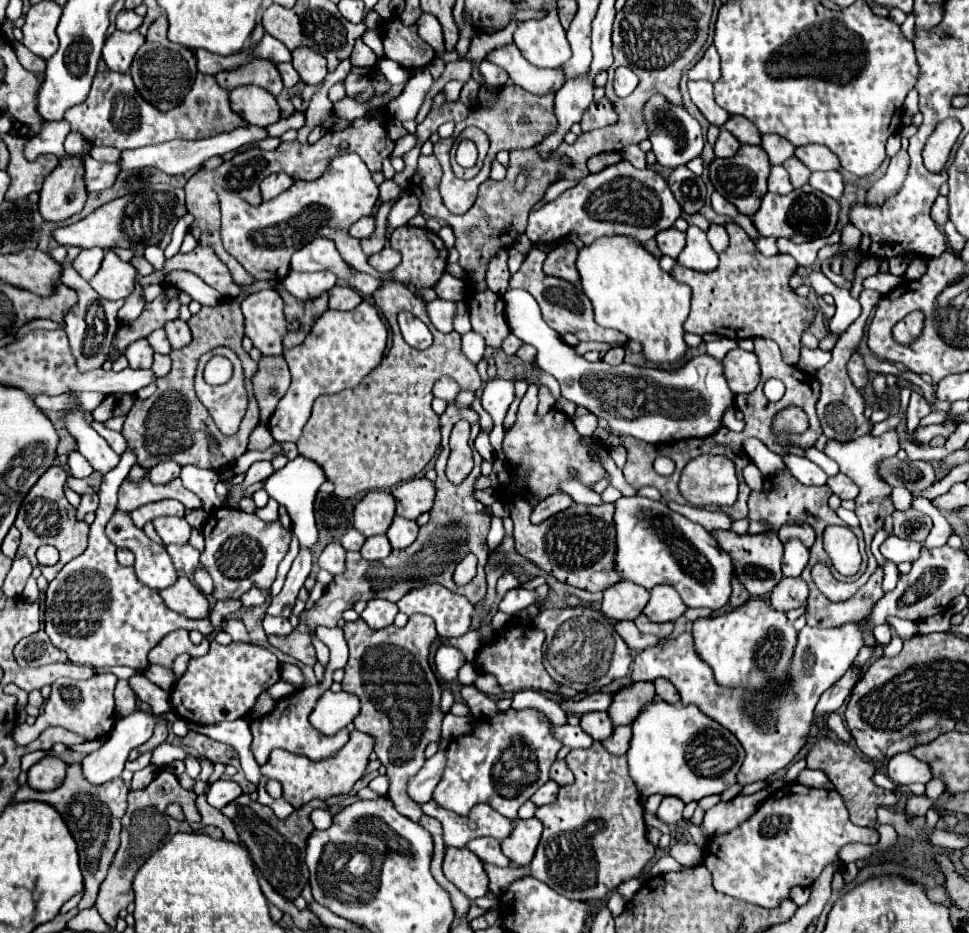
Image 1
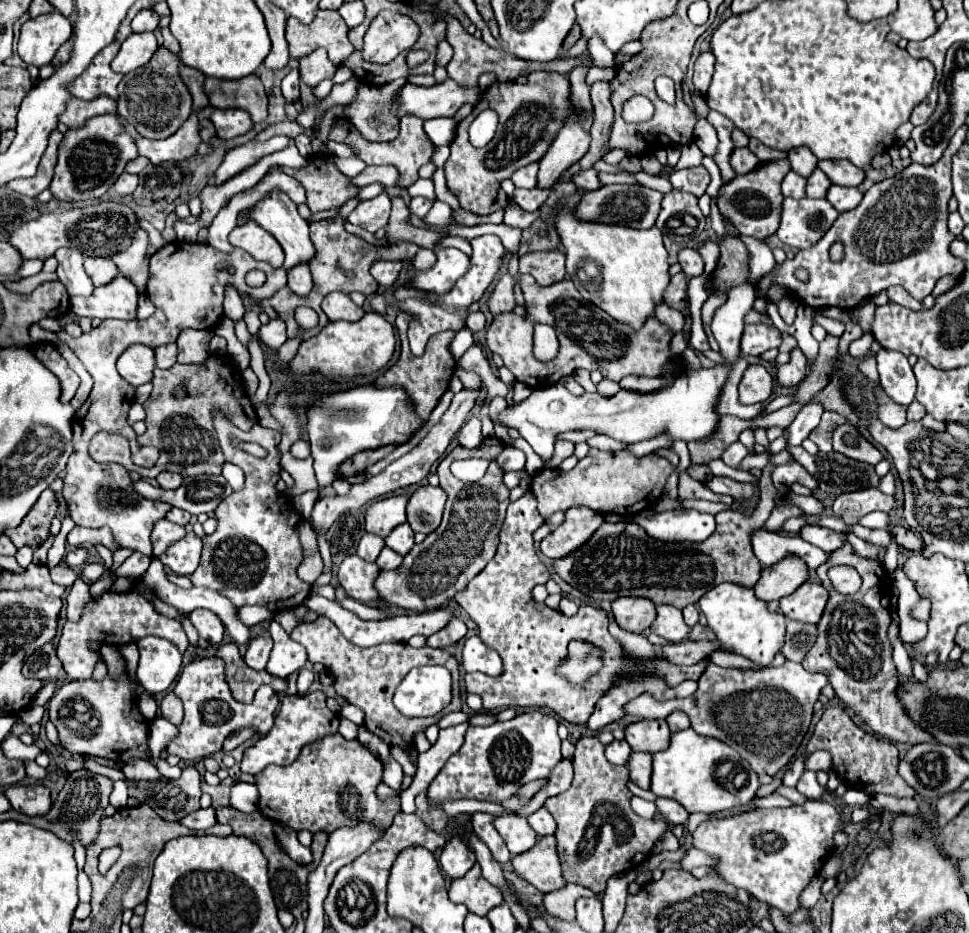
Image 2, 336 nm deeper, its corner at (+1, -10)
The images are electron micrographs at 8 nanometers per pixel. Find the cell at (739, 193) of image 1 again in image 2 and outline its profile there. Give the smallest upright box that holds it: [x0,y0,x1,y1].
[717,159,791,239]

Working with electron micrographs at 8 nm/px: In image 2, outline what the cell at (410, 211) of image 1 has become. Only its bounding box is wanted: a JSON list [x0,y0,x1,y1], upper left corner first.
[409,197,433,219]

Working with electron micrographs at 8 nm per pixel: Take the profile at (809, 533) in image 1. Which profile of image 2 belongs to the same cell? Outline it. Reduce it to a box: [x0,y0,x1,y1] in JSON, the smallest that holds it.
[799,525,847,553]

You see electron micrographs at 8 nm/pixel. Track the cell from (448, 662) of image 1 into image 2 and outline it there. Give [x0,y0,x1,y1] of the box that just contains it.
[463,637,503,677]

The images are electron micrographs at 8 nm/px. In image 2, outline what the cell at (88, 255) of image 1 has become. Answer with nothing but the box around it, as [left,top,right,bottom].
[85,257,119,287]

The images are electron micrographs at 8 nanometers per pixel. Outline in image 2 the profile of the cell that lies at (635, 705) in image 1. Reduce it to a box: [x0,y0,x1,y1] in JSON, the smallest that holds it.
[625,721,671,753]

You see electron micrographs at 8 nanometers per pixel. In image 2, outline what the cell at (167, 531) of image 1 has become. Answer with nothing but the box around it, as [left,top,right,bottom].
[151,519,185,557]

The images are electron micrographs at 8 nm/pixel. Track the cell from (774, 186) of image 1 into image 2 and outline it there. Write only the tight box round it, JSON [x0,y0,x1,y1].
[783,171,807,199]

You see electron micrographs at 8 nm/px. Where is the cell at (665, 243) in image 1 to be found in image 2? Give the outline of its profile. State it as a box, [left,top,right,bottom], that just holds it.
[679,249,703,279]

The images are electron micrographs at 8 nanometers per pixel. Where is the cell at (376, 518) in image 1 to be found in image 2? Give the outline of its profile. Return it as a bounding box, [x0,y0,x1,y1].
[365,495,407,537]

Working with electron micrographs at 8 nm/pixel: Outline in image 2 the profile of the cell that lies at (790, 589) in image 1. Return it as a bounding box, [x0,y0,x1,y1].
[781,581,829,623]

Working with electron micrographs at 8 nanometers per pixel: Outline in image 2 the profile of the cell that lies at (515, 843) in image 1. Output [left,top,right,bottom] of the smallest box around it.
[513,837,567,893]

